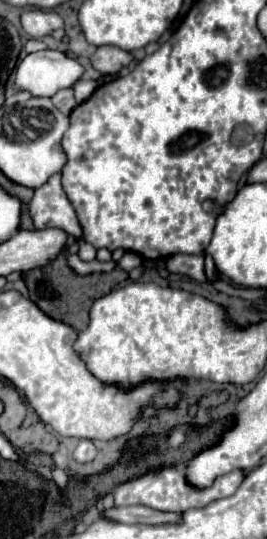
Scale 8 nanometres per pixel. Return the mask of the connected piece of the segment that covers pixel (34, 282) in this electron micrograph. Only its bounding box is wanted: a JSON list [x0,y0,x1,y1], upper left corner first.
[23,251,129,331]

